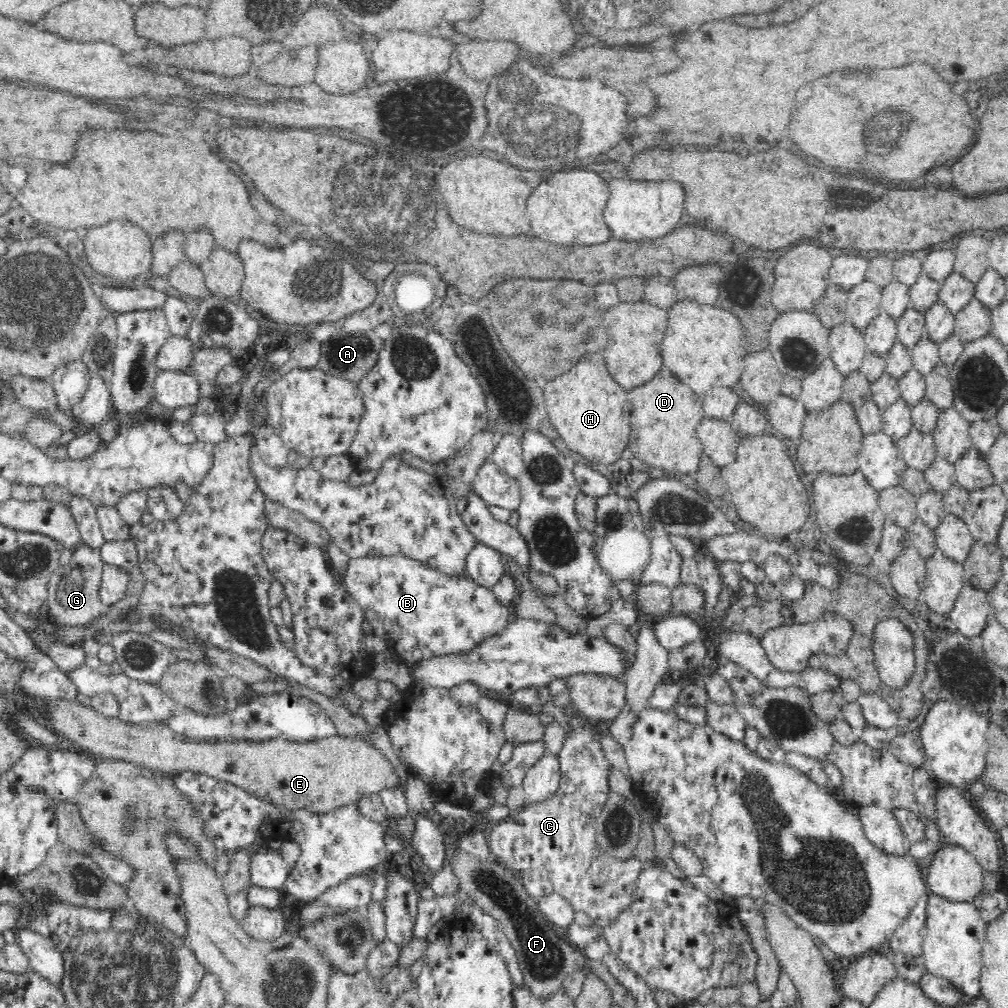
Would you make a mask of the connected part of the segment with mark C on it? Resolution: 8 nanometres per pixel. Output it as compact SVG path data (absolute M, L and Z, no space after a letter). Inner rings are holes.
M571 703L565 706L564 714L572 729L565 734L564 744L557 754L562 771L558 792L546 802L524 806L503 821L495 823L489 833L487 844L490 855L514 872L520 873L527 869L545 869L550 881L552 881L555 893L566 898L572 904L575 912L588 914L595 925L604 928L611 923L616 923L622 912L630 909L630 906L635 902L637 881L644 862L635 855L628 860L621 861L605 852L596 840L595 821L610 791L607 781L610 764L604 757L598 736L599 732L593 722L582 721L578 717L578 711L573 708Z

